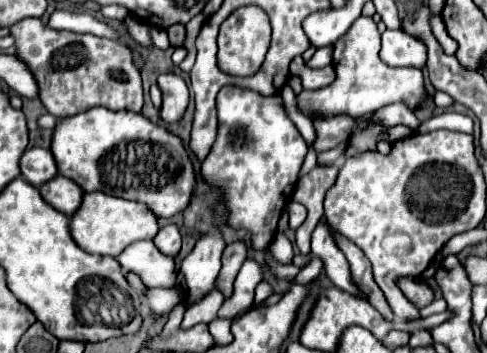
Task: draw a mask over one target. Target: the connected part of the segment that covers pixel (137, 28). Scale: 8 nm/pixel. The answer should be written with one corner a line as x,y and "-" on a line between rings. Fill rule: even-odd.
127,16
125,24
127,24
133,40
137,40
139,44
143,44
143,46
147,46
147,48
153,46
153,44
151,44
151,38
149,38
149,26
147,26
145,22
141,22
141,20
133,18
133,16

